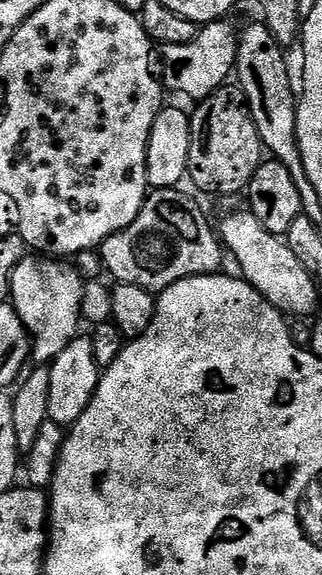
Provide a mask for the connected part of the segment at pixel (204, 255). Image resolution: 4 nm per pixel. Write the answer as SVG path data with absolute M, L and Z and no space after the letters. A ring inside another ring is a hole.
M173 188L149 193L136 219L98 247L105 271L112 273L117 283L159 292L183 278L215 274L223 267L226 251L213 223L208 223L190 195L180 192Z

